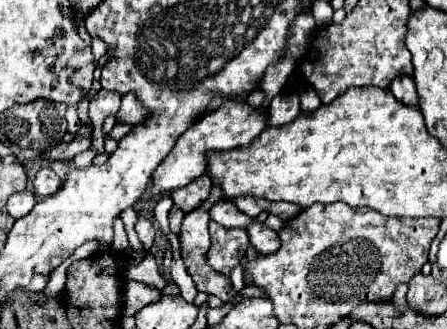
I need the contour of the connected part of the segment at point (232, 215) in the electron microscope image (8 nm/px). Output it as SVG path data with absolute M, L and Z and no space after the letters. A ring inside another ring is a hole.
M219 200L213 208L211 208L211 220L215 220L217 224L225 226L225 228L235 228L235 226L245 226L245 224L250 224L257 220L257 222L264 222L269 214L267 212L262 212L257 218L249 218L245 216L243 212L239 212L233 202L229 200Z

